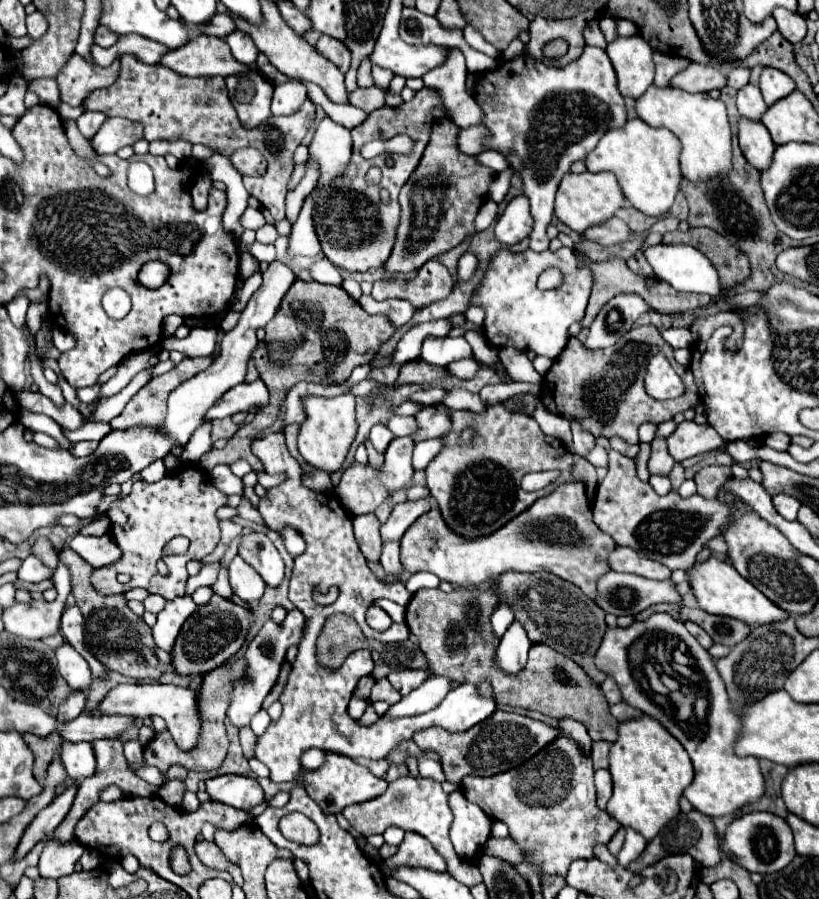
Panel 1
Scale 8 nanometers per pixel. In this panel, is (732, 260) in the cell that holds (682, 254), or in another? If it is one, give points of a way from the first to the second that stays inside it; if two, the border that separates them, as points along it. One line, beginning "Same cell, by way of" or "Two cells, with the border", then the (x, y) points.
Two cells, with the border (662, 242), (666, 245), (691, 245), (706, 255), (718, 272), (721, 292), (723, 294)

